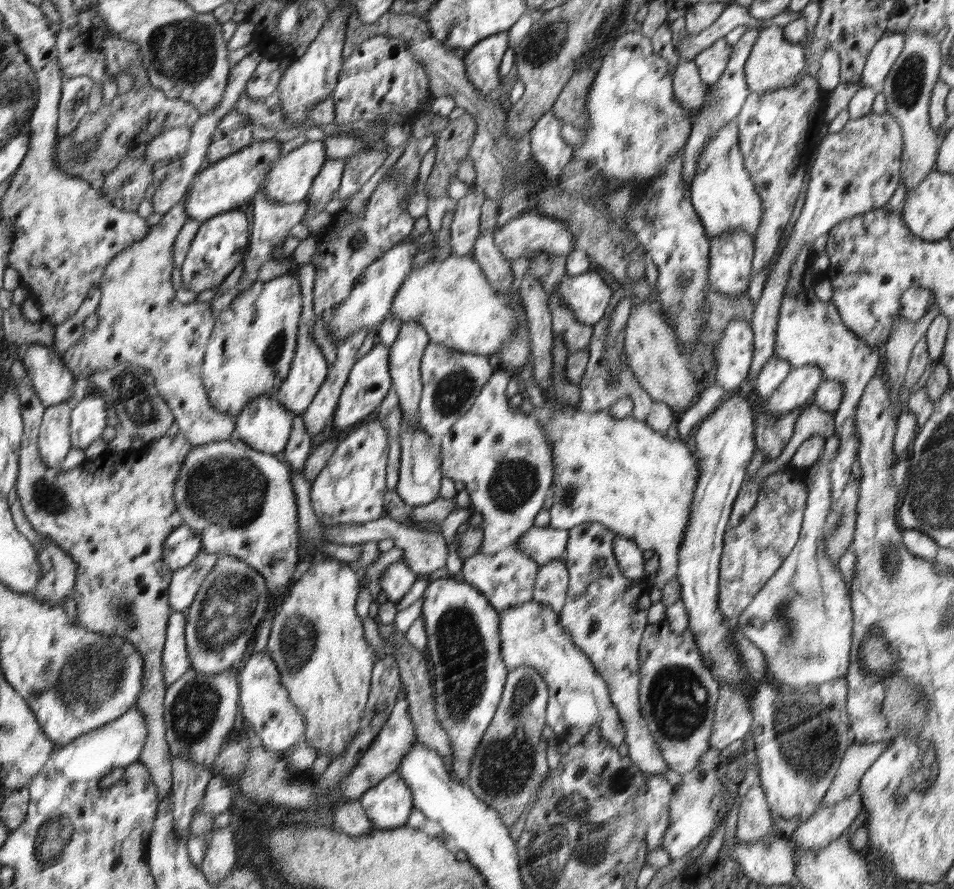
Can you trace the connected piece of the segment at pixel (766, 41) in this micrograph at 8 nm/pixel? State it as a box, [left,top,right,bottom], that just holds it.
[744,26,808,94]

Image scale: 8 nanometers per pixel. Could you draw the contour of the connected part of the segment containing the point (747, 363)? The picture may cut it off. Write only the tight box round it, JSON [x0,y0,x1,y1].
[713,317,753,394]

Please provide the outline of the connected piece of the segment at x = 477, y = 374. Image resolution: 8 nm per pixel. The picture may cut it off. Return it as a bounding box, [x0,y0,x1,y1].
[419,341,496,442]

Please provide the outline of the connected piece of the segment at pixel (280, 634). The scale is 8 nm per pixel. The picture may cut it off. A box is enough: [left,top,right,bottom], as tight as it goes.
[265,556,394,760]

